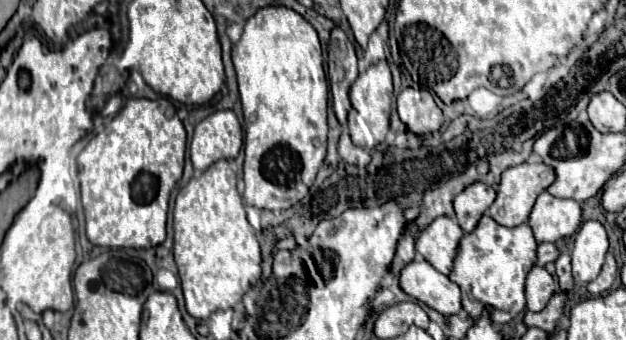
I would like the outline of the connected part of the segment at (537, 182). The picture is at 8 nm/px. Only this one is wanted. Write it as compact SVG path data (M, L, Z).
M528 161L528 163L520 163L520 165L514 165L514 167L508 167L504 173L502 173L502 179L500 179L500 185L498 185L498 195L496 195L496 201L492 203L492 207L488 209L490 217L504 225L504 227L516 227L516 225L522 225L528 221L528 215L532 211L532 205L536 201L536 197L548 187L554 183L554 171L550 167L546 167L544 163L534 163L534 161Z

